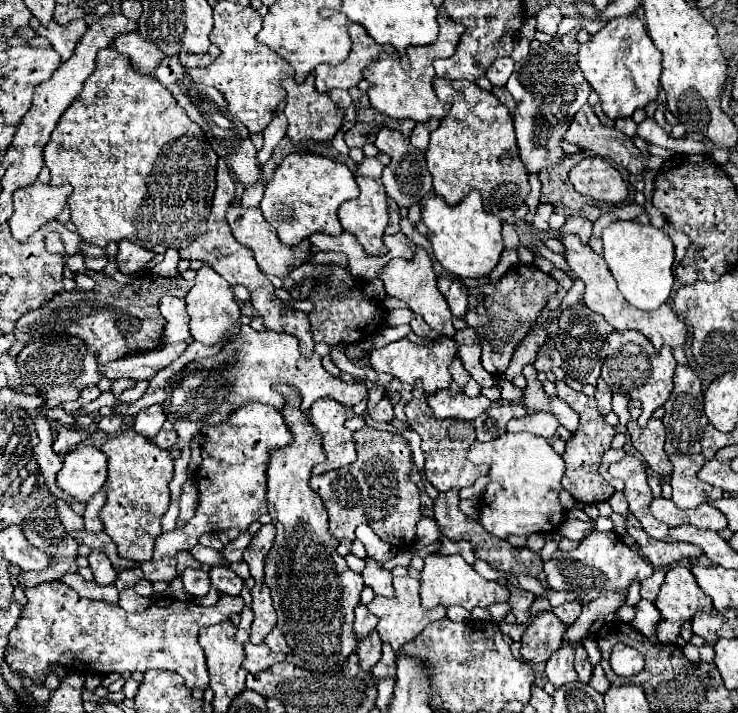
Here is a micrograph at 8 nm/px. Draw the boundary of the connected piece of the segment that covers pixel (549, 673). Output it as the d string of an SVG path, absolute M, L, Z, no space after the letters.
M562 644L546 662L546 678L554 684L554 688L576 682L576 670L572 664L572 656L578 644Z

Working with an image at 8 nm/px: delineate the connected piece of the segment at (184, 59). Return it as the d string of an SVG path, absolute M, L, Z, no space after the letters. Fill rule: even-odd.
M210 46L210 50L208 50L208 54L180 54L180 62L182 62L182 66L186 66L186 68L204 68L204 66L208 66L216 56L220 54L220 50L218 50L218 46Z

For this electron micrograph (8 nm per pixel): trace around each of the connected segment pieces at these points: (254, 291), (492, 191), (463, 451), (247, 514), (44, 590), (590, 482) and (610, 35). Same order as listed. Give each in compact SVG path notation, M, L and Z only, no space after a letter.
M220 160L216 166L216 192L214 192L214 200L212 200L212 210L206 222L206 232L200 234L194 242L190 242L186 248L180 250L180 259L189 261L200 260L208 266L212 266L230 286L244 286L250 290L250 302L252 306L260 312L264 324L268 330L274 332L286 332L298 338L300 342L300 352L304 356L310 356L310 352L314 350L314 342L312 342L312 332L310 332L310 324L308 324L308 314L306 312L296 312L292 308L286 308L282 300L276 298L274 294L274 286L272 282L262 274L260 266L254 260L254 254L250 248L242 246L236 242L236 238L230 232L230 226L226 222L226 210L232 206L234 202L234 180L232 180L232 172L228 170L228 166Z
M434 78L434 92L442 102L450 102L451 105L438 130L430 134L426 150L426 166L432 174L434 192L454 206L464 200L470 190L478 190L490 214L498 216L502 222L510 220L514 210L524 204L530 184L528 172L518 158L508 108L500 104L492 92L480 90L476 84L466 80L454 80L448 84L444 78Z
M420 381L415 384L414 390L412 390L412 398L406 404L406 418L408 418L410 428L416 430L422 438L422 450L424 450L424 456L426 456L426 478L438 492L448 492L452 488L460 490L460 488L472 486L476 482L476 478L489 472L489 467L487 468L485 465L477 466L466 458L468 448L476 440L476 432L474 432L472 422L436 420L432 416L428 402L426 402L426 394L424 394Z
M256 400L244 402L232 412L232 416L228 416L226 422L216 426L204 424L200 434L204 436L202 464L198 466L198 472L194 472L198 484L198 506L194 518L186 524L190 524L198 536L230 528L244 532L252 522L268 512L266 470L270 450L284 448L292 440L284 416L276 408Z
M44 582L34 588L26 588L28 604L22 610L22 618L16 626L16 630L10 632L10 644L6 652L6 662L12 668L14 674L32 678L36 682L42 682L46 674L54 666L64 666L68 670L78 672L90 672L90 674L132 674L136 670L146 672L150 668L176 672L184 678L186 688L208 688L208 672L206 672L206 658L204 650L198 644L198 632L204 626L226 622L232 612L242 612L244 600L240 596L228 596L220 594L218 602L214 606L198 606L194 602L180 602L172 596L158 598L152 606L148 606L144 612L128 614L118 604L108 602L96 602L80 598L72 588L68 588L64 582Z
M556 382L556 388L558 388L558 398L564 400L566 404L570 404L580 414L580 428L566 442L566 452L562 454L562 458L566 462L566 474L562 478L562 488L568 490L582 504L606 502L614 494L614 488L600 476L598 468L602 464L604 452L610 448L610 442L612 442L616 430L604 422L604 416L598 412L598 406L596 406L594 398L572 390L566 382Z
M638 16L612 18L590 42L578 50L578 66L584 78L600 96L602 110L608 118L628 118L638 108L646 108L658 98L662 76L662 54L656 50Z

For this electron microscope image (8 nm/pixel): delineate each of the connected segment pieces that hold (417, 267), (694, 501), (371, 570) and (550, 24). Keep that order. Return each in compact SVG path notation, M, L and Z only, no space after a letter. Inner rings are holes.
M422 250L422 254L418 256L418 260L404 260L404 258L394 258L390 260L378 274L378 278L384 282L386 294L400 298L402 302L408 304L408 308L416 314L420 314L424 318L424 322L438 334L444 332L444 336L454 336L456 330L452 326L452 312L448 308L448 302L444 300L444 296L440 294L438 286L436 286L436 278L434 278L434 270L432 270L432 260L428 256L426 250Z
M670 456L672 470L672 500L678 508L696 508L704 502L722 498L722 490L698 480L698 470L704 464L704 456Z
M366 558L366 568L362 572L362 578L364 578L364 584L374 590L374 594L382 594L386 598L392 598L394 596L392 572L384 570L376 560Z
M548 6L544 10L540 10L536 14L536 22L538 22L538 30L540 32L546 32L546 34L556 34L558 32L558 26L562 22L562 14L560 14L560 8L558 6Z

